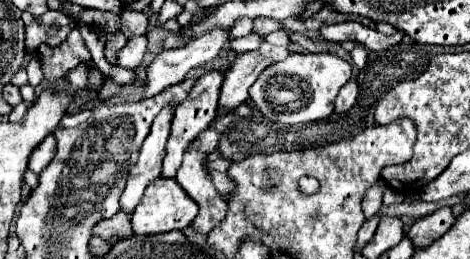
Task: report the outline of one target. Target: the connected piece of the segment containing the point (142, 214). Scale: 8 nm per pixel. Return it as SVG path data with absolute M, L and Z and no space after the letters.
M157 177L147 185L141 203L135 207L131 215L131 223L137 235L155 235L155 233L167 233L189 227L191 221L197 217L197 213L199 213L197 203L193 203L193 199L183 191L183 187L175 179Z

